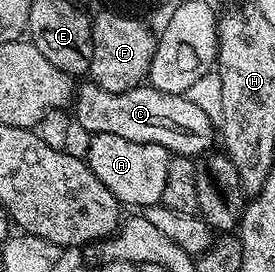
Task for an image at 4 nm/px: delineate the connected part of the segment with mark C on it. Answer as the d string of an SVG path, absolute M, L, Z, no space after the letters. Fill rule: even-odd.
M85 81L84 87L77 89L74 94L74 122L77 127L88 130L89 135L109 134L110 136L122 136L122 140L134 140L142 144L162 144L169 155L183 156L195 159L203 156L213 149L212 141L217 141L218 130L214 125L214 118L207 114L196 102L191 102L191 97L183 94L167 94L158 92L150 84L141 84L126 92L106 92L95 82Z

